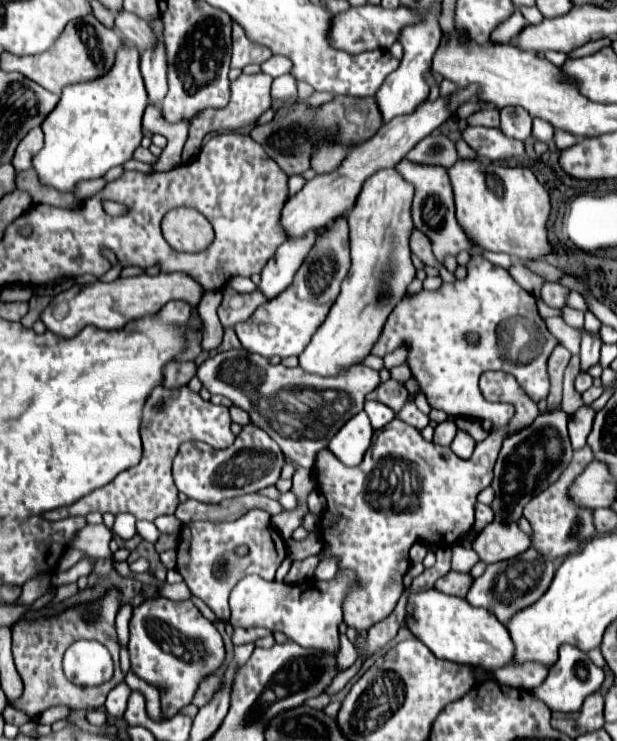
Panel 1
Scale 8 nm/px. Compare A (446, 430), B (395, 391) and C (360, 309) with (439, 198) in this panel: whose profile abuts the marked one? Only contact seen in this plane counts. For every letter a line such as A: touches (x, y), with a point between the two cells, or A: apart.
A: apart
B: apart
C: touches (414, 192)

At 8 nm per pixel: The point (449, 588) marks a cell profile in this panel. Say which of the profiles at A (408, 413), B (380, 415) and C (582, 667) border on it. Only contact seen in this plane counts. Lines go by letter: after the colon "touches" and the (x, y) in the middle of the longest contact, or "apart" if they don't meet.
A: apart
B: apart
C: apart

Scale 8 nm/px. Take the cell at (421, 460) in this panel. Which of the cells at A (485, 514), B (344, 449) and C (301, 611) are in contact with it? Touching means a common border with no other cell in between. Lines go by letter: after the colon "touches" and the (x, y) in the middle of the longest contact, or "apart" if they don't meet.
A: touches (473, 514)
B: touches (360, 461)
C: touches (353, 590)

